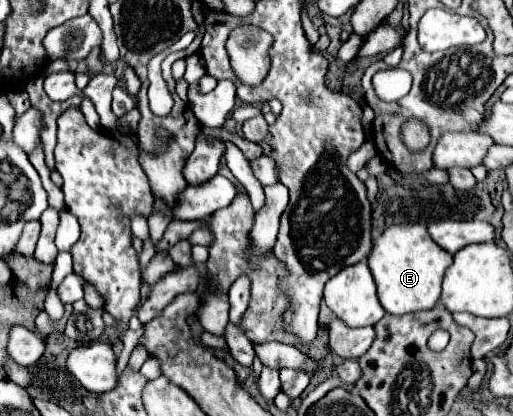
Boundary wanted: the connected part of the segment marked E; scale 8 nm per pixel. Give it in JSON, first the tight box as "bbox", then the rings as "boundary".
{"bbox":[368,223,452,315],"boundary":[[[404,223],[388,227],[378,239],[374,239],[368,267],[378,287],[378,299],[386,313],[406,315],[414,311],[434,309],[440,299],[440,285],[444,271],[450,267],[452,255],[434,245],[422,223]]]}

